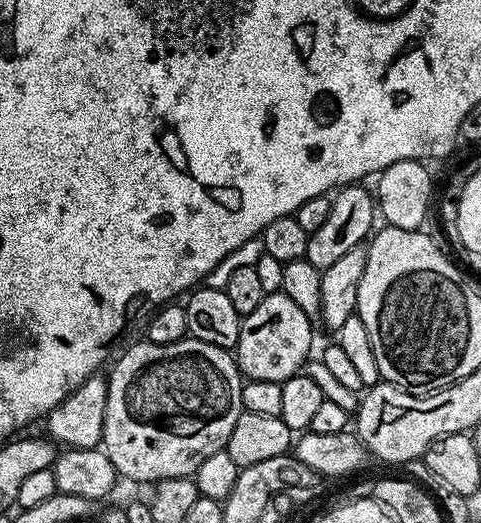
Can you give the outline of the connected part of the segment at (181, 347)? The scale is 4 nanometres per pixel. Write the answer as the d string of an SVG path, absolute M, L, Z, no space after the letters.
M186 336L175 343L151 343L147 339L141 339L138 345L133 345L113 365L113 370L107 373L109 394L107 395L107 407L103 419L103 431L101 432L101 445L105 454L111 459L111 463L117 469L122 478L130 477L133 481L149 481L156 483L163 479L179 479L180 477L193 477L197 468L211 455L222 452L225 445L231 439L231 431L235 431L235 423L243 412L241 407L241 386L243 374L237 368L234 354L228 349L220 349L211 343L203 343L199 339Z

